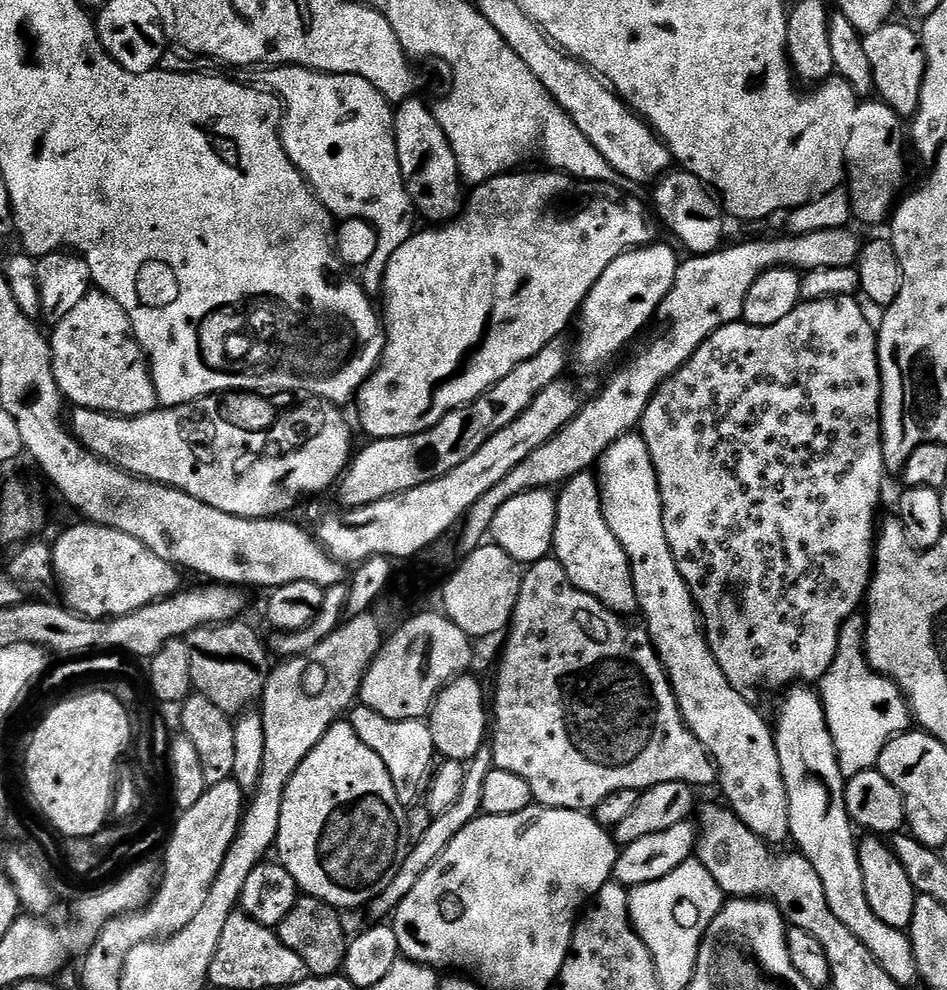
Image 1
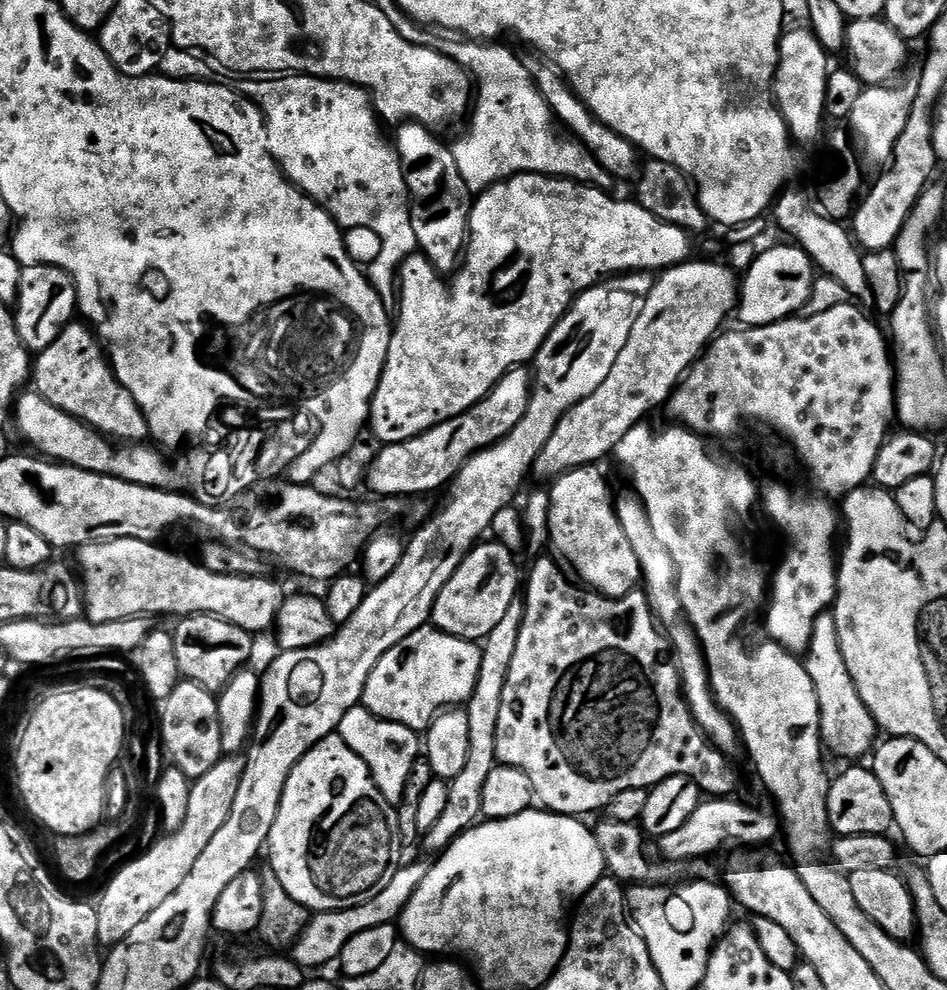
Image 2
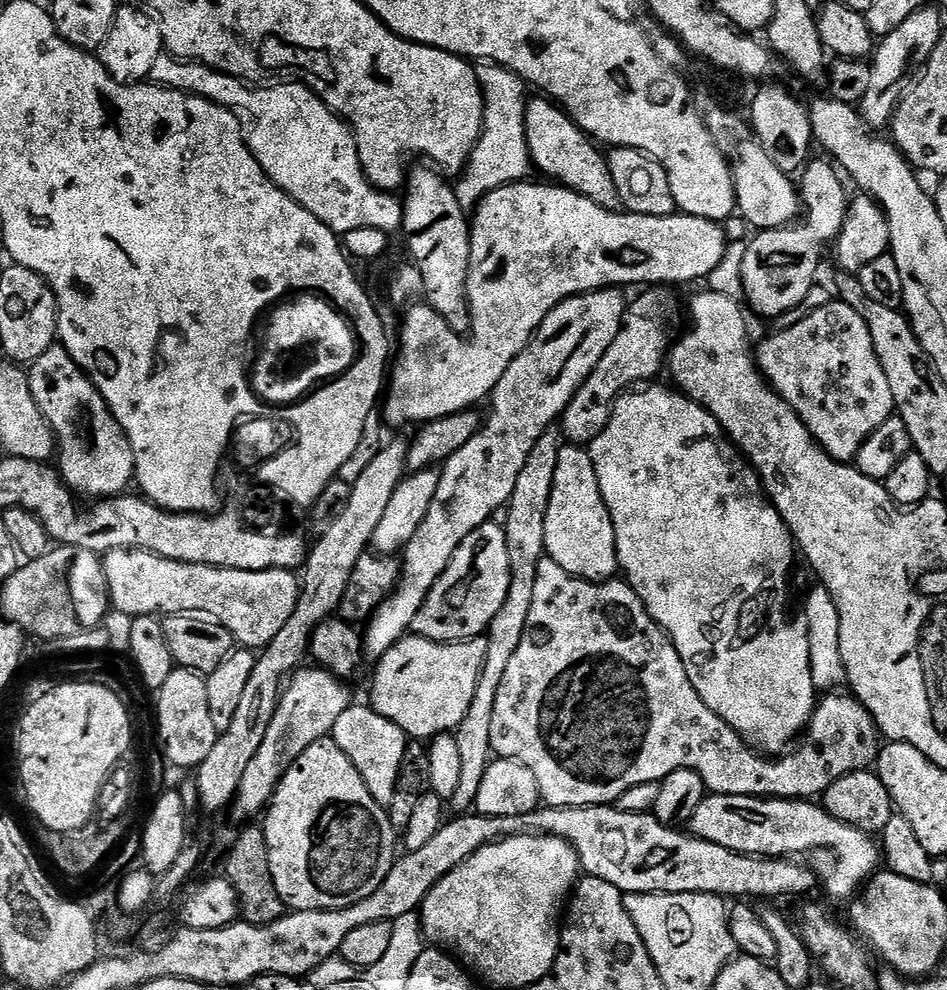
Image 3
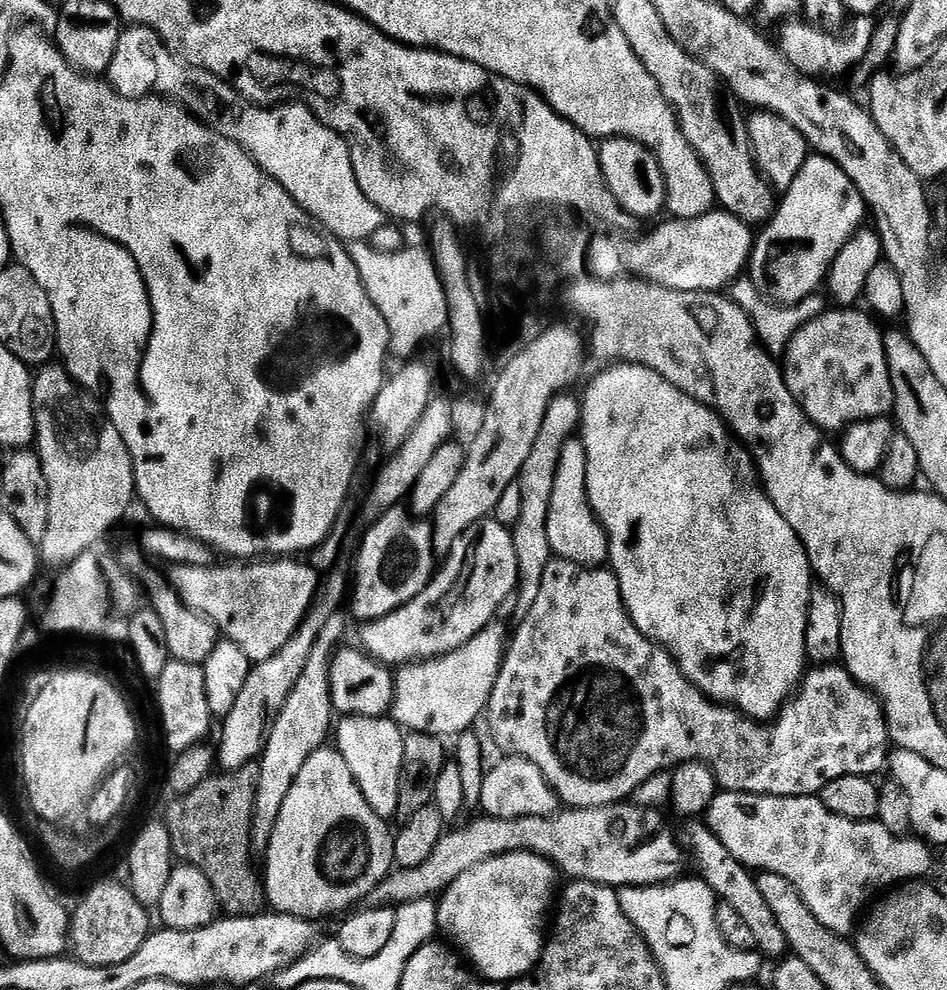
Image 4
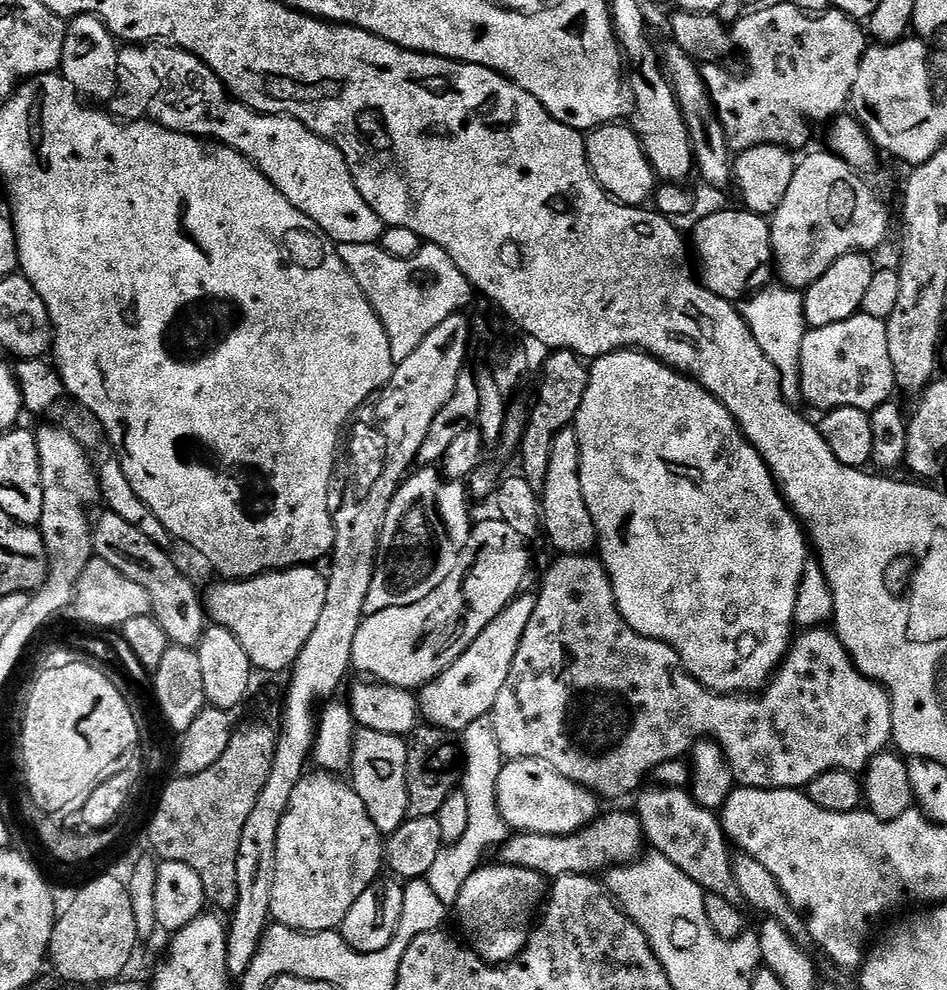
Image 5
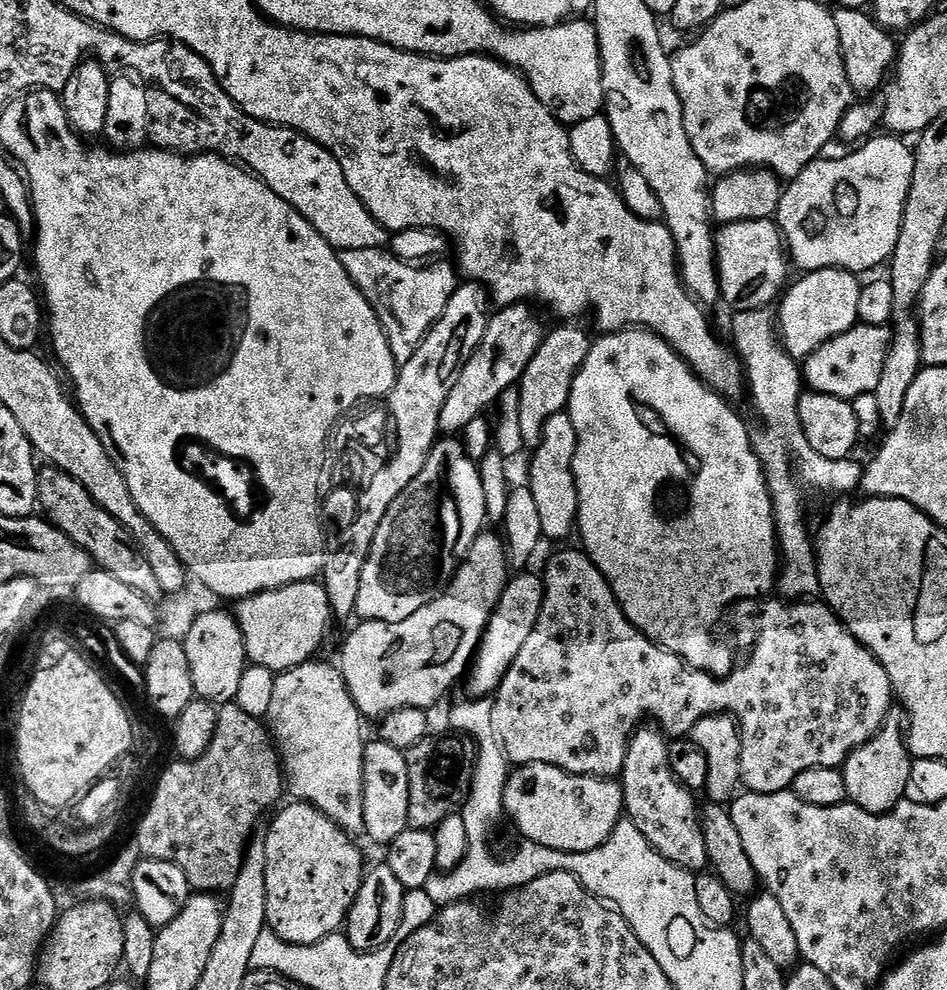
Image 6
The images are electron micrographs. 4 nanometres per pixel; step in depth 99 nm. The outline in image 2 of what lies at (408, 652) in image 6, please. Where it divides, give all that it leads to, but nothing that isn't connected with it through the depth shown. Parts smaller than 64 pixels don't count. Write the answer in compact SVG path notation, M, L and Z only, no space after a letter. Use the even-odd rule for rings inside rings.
M481 542L469 552L454 578L442 586L442 594L438 594L434 602L431 623L463 640L484 641L490 630L502 622L506 610L510 610L510 602L518 598L522 588L522 568L520 572L514 552L499 542L488 543Z

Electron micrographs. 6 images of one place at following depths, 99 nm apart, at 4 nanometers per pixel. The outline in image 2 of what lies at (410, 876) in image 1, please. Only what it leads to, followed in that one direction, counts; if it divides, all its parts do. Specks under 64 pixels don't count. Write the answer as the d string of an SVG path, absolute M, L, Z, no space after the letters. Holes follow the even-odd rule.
M523 599L510 602L510 610L502 617L502 622L490 630L490 634L482 641L480 653L482 666L478 666L478 682L474 686L474 694L468 699L466 711L470 718L470 754L466 754L466 766L458 778L448 784L446 810L438 817L438 822L431 830L423 833L422 847L439 854L454 843L481 819L482 789L486 786L486 778L490 778L490 770L498 763L496 758L496 739L498 738L498 713L502 711L502 690L506 690L506 674L510 674L510 661L514 659L514 650L518 647L518 634L522 630L524 617Z

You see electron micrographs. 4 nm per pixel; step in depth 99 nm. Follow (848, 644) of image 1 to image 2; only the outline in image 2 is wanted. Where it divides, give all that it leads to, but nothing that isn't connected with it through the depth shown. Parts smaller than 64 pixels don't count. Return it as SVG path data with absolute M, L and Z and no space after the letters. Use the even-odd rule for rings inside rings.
M824 613L816 620L811 646L806 654L804 665L818 694L820 736L825 749L831 755L833 753L848 760L846 762L854 762L867 757L877 741L878 724L865 702L861 700L856 683L846 668L840 646L839 623L835 613ZM852 736L864 736L864 740L852 740ZM856 744L860 744L860 748L856 748Z

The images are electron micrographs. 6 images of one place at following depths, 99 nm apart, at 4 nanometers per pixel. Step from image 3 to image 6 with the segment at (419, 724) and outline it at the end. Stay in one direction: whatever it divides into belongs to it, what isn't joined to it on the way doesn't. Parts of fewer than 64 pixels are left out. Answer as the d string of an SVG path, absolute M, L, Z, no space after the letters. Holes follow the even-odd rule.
M520 570L509 579L502 590L502 598L493 612L488 629L480 639L480 647L466 673L468 680L467 695L472 698L488 698L506 678L510 666L514 666L514 658L518 658L518 650L522 650L526 638L534 634L534 626L538 622L538 614L542 614L544 601L544 577L532 573L532 570Z

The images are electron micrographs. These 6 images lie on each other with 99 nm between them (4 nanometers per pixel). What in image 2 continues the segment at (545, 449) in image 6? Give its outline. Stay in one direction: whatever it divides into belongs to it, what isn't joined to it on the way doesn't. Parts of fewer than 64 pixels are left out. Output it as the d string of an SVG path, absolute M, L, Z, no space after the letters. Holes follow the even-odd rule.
M587 464L555 477L550 488L552 505L548 534L551 547L556 547L572 563L573 570L581 576L579 579L591 591L602 596L625 596L637 591L641 583L640 563L634 546L630 546L630 538L626 538L626 530L622 530L614 495L608 489L602 469Z

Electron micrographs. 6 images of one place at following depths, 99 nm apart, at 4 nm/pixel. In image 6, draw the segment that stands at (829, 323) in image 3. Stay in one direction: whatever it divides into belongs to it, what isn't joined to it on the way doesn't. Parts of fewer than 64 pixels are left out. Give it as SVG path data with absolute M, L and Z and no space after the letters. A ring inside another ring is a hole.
M859 327L851 328L829 344L822 345L814 355L803 361L803 379L811 391L830 394L849 402L868 392L875 392L882 378L882 366L888 350L883 343L864 344L864 336L860 331Z

